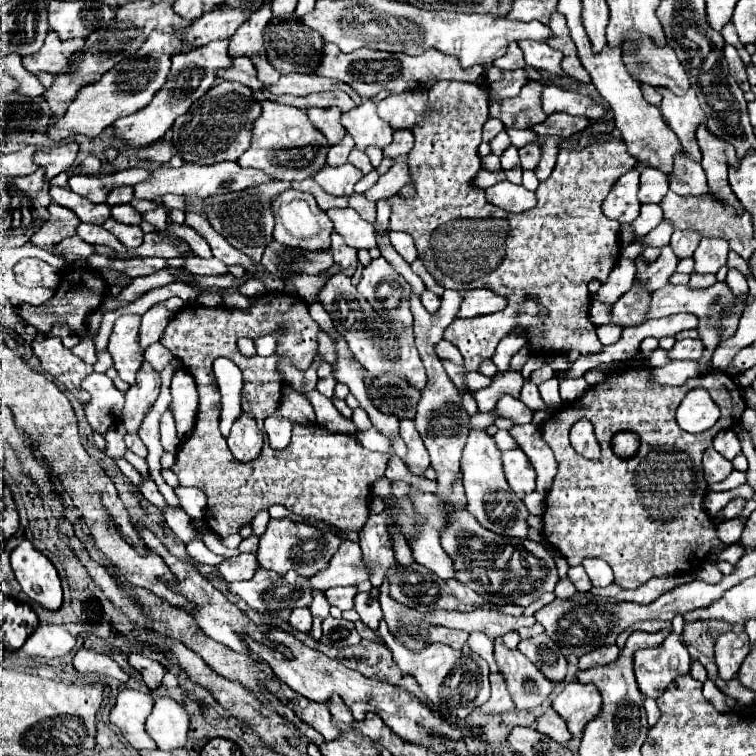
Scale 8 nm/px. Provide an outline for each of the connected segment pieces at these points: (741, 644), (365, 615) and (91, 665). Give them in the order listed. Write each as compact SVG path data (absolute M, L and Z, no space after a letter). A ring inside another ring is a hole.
M729 631L717 639L715 663L719 669L719 677L723 681L729 681L737 675L737 671L739 671L743 659L747 657L749 649L751 649L751 643L749 643L749 637L745 631L741 631L741 633Z
M357 593L355 611L361 615L361 621L373 631L379 627L379 621L383 619L383 611L379 607L379 601L375 597L371 597L371 593Z
M79 649L73 657L73 665L77 671L81 673L101 673L101 675L109 675L121 683L125 683L129 679L129 675L107 655L97 653L93 649Z

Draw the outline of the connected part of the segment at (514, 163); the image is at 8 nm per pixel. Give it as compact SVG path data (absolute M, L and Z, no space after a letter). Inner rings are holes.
M513 145L501 155L501 167L503 167L503 169L517 169L517 167L521 167L521 163L519 163L519 155L517 155L517 149L515 149Z

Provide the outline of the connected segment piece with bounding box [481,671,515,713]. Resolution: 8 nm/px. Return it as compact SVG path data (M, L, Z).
M497 671L497 673L491 673L491 697L485 705L481 705L481 711L483 713L503 713L503 711L513 711L515 705L505 689L505 679L503 675Z

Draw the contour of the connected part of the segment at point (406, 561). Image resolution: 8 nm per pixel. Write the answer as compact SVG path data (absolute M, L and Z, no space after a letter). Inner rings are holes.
M395 537L395 557L401 565L411 565L413 563L413 555L411 555L411 549L409 545L403 541L403 537Z

